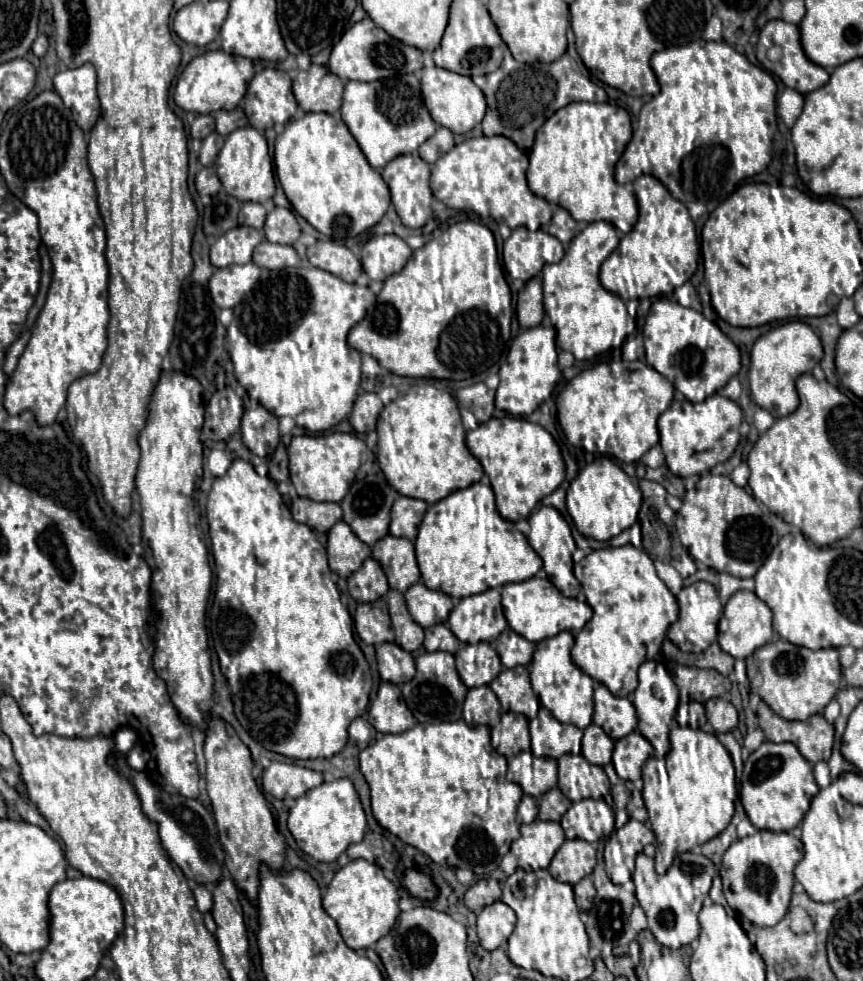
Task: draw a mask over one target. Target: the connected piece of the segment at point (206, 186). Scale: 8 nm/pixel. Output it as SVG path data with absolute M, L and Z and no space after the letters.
M201 168L201 172L195 178L195 186L199 190L199 194L211 194L215 196L221 188L221 182L217 180L217 174L213 172L213 168Z

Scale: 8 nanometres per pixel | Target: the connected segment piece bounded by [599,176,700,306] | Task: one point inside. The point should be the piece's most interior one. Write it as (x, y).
(662, 251)

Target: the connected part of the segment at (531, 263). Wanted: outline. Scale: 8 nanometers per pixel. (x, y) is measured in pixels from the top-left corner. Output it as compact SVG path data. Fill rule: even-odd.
M519 226L505 240L503 264L511 278L531 280L541 272L543 264L559 262L564 253L563 245L554 236Z

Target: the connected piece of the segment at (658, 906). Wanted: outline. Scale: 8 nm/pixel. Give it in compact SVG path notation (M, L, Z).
M697 852L679 854L663 876L655 872L653 858L645 854L637 856L637 866L633 872L635 896L641 908L645 910L649 930L653 932L659 944L667 948L681 948L685 944L691 944L699 936L697 914L703 906L703 898L707 896L711 888L713 876L715 876L715 864L707 856L697 854Z

